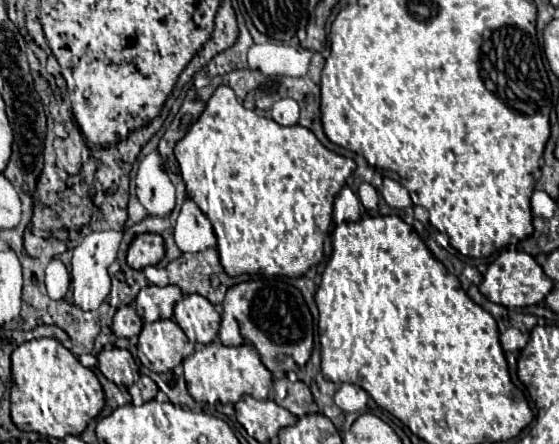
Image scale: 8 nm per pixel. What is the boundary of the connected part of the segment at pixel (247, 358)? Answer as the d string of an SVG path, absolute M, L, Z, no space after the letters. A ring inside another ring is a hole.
M220 341L198 345L194 355L190 355L182 365L184 365L188 393L200 403L208 403L208 405L214 405L218 401L236 403L242 395L252 395L254 399L268 399L272 391L272 373L262 365L252 345L228 347L222 345Z

